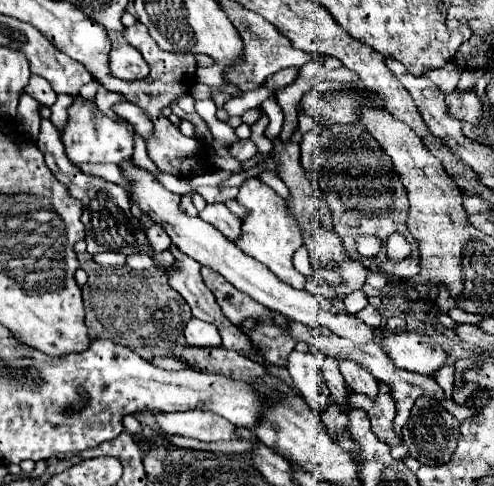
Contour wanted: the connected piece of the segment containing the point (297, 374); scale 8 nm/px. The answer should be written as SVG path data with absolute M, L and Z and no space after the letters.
M292 351L286 365L294 387L300 391L300 395L306 399L306 403L312 407L314 413L322 413L326 409L330 391L326 383L322 381L322 357L308 353Z

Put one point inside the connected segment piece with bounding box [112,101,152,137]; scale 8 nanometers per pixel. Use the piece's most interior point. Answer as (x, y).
(141, 123)

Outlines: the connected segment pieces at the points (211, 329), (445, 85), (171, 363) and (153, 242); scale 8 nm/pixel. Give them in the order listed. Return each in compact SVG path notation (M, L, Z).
M192 317L186 323L184 337L186 337L186 343L192 347L218 347L218 345L222 345L216 325L210 325L210 323L196 319L196 317Z
M450 61L442 69L430 69L424 73L430 77L430 81L442 91L442 93L452 93L460 81L460 69Z
M154 356L150 363L165 370L178 371L182 369L190 369L190 367L188 367L184 361L174 357Z
M159 224L153 225L146 232L146 236L150 243L150 248L155 253L162 252L164 249L167 249L171 244L170 238L168 237L167 233L164 231L164 229L162 229Z

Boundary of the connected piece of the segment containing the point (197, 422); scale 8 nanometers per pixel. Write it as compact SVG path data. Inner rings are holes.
M180 411L180 413L154 413L158 427L170 435L192 437L198 441L236 439L236 427L222 417L206 411Z

